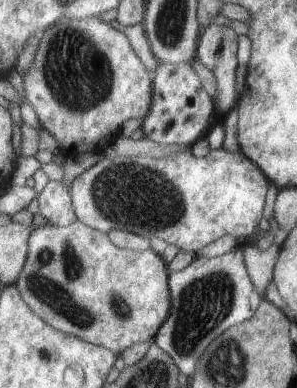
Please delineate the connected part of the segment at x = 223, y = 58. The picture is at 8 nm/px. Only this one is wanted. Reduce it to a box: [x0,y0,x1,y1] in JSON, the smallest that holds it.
[195,24,238,114]

